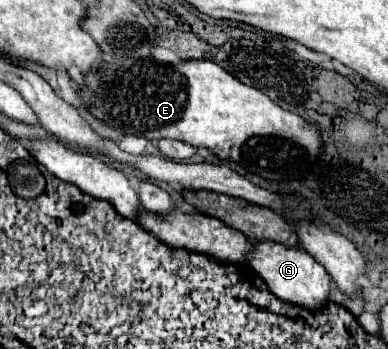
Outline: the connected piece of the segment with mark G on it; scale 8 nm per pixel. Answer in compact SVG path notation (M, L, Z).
M257 242L249 258L251 258L249 264L253 266L253 270L267 282L269 290L277 294L277 298L297 306L301 304L303 308L309 308L309 310L321 310L329 302L331 276L303 248L287 248L273 242Z

